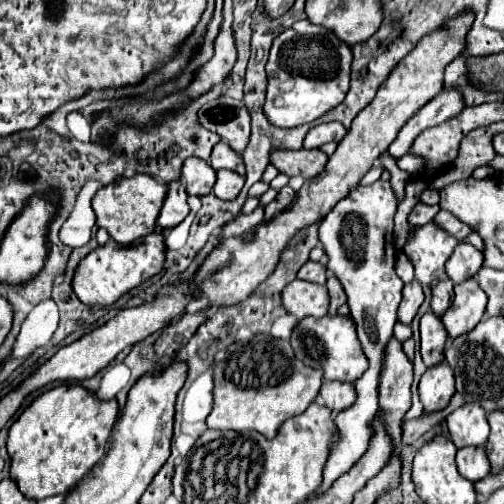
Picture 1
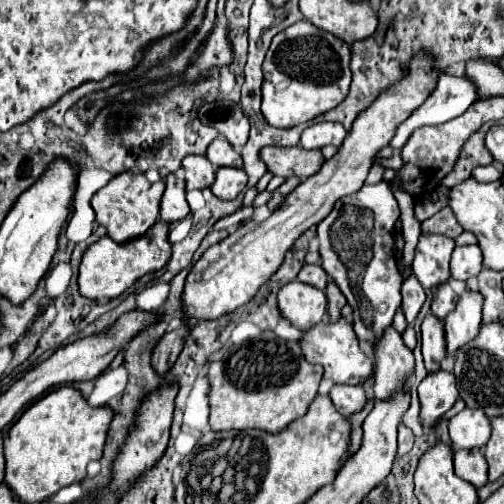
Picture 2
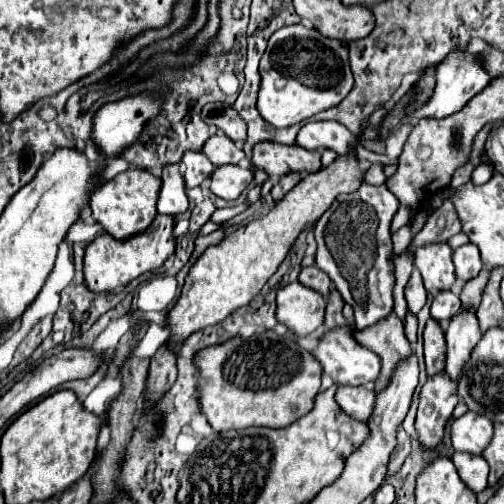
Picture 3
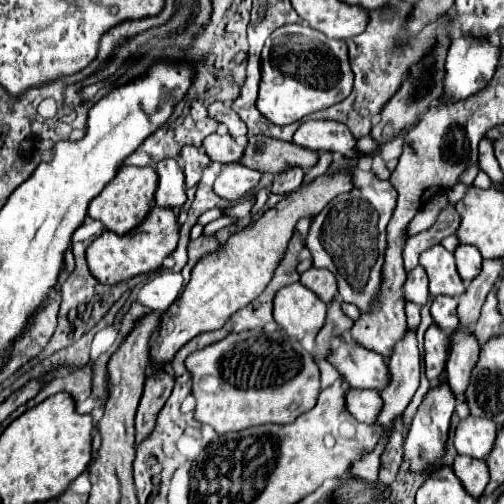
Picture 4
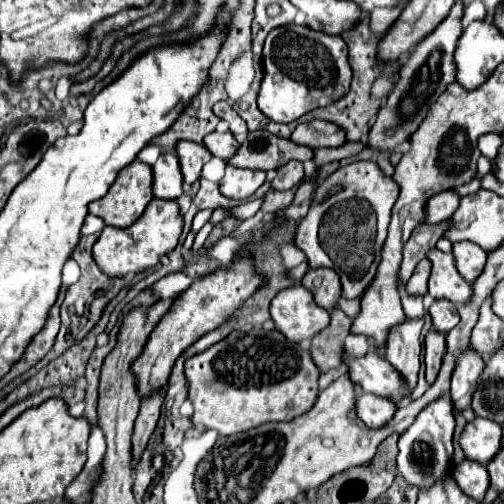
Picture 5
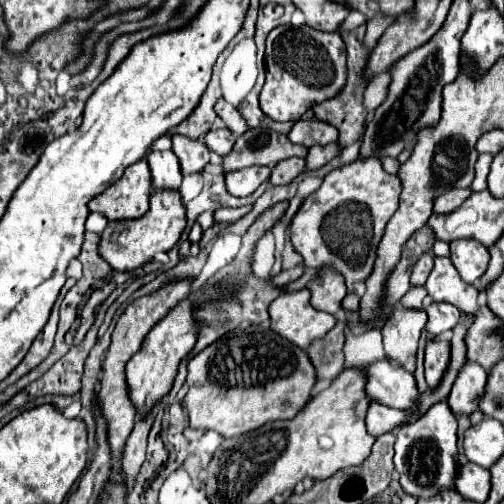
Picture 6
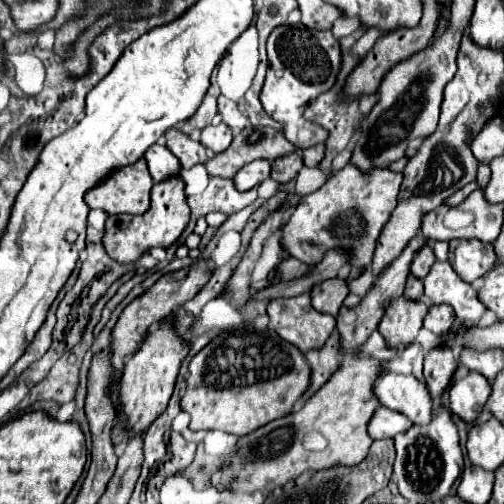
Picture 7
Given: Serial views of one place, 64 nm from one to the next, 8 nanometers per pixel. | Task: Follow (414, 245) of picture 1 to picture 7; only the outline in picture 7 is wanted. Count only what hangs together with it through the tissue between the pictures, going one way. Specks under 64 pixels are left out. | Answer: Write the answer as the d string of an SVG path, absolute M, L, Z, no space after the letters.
M434 262L424 278L424 294L432 304L448 304L454 308L456 318L464 324L476 326L488 310L478 298L472 284L460 280L450 262Z

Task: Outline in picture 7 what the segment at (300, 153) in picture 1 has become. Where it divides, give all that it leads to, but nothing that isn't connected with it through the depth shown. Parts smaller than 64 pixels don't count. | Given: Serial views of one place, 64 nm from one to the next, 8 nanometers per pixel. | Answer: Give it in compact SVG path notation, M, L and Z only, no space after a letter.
M246 126L234 136L224 154L220 152L206 162L206 168L210 176L232 178L244 164L256 158L266 158L272 162L274 158L290 152L296 152L296 148L284 138L282 132L268 126Z

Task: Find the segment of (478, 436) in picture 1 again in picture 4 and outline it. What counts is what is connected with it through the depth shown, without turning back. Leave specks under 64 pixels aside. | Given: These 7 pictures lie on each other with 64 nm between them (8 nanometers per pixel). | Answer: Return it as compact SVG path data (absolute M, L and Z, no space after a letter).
M468 416L456 428L454 446L456 446L458 454L486 460L486 456L494 448L496 436L498 436L498 426L492 420Z

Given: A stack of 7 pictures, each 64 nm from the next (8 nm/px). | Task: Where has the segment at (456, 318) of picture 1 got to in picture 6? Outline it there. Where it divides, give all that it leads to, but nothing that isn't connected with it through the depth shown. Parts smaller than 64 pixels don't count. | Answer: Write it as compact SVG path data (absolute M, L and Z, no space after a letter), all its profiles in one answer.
M466 362L464 368L460 370L460 374L452 386L450 398L448 398L452 412L464 414L464 416L470 416L472 412L476 412L480 396L484 396L486 380L488 380L488 374L484 372L482 366L474 364L474 362Z

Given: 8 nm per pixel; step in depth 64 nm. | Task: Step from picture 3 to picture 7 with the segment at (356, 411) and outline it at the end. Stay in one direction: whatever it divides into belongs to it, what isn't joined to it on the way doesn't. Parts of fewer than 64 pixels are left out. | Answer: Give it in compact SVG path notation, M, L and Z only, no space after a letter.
M384 406L376 410L368 424L368 432L372 438L394 438L396 434L408 432L408 428L412 428L412 422L404 414Z

